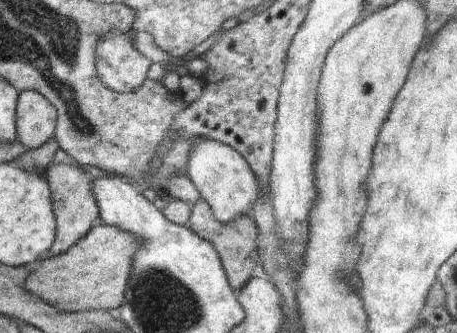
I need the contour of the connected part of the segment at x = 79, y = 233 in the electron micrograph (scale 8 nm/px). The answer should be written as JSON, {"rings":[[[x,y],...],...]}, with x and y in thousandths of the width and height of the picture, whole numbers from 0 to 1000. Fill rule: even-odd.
{"rings":[[[118,492],[105,508],[105,556],[112,580],[116,640],[125,646],[125,721],[98,769],[131,766],[149,754],[171,721],[201,694],[201,664],[214,652],[214,604],[208,601],[206,532],[175,495]]]}

